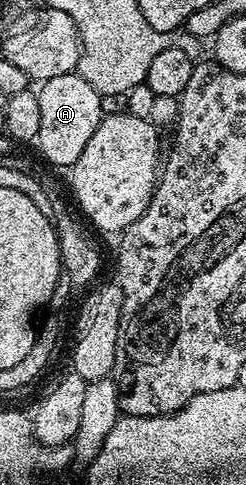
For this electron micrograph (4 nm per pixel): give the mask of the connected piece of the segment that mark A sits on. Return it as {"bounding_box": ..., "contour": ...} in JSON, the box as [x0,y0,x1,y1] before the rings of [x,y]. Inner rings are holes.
{"bounding_box":[34,71,102,170],"contour":[[[79,71],[58,74],[58,78],[50,78],[43,81],[39,85],[36,97],[38,98],[39,121],[38,134],[34,141],[35,147],[40,147],[41,154],[54,167],[64,168],[64,170],[71,169],[72,164],[78,162],[78,154],[82,154],[82,150],[86,150],[86,142],[90,142],[90,137],[94,134],[94,130],[98,130],[102,119],[102,111],[100,112],[102,97],[100,93],[94,90],[94,86],[90,86],[80,76]]]}

